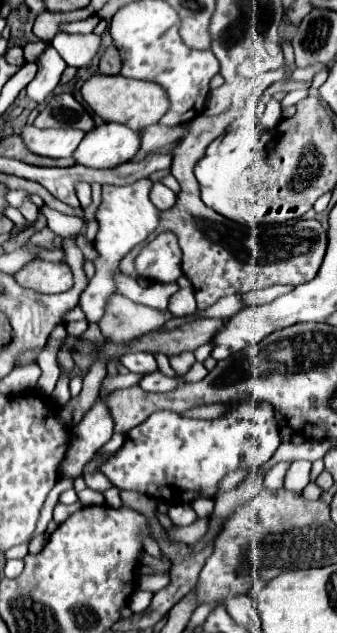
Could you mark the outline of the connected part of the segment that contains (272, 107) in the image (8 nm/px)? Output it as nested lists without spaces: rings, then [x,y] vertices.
[[[270,99],[266,103],[266,109],[264,109],[264,115],[262,115],[262,123],[266,127],[274,127],[278,121],[280,121],[282,113],[280,113],[280,103],[276,99]]]

